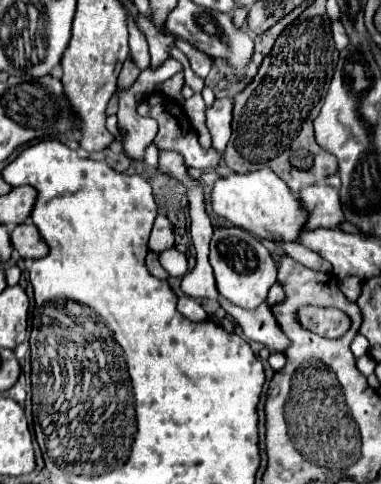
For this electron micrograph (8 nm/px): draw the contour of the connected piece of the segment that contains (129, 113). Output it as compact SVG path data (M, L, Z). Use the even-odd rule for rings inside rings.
M170 59L164 65L160 65L154 73L150 69L142 71L142 77L132 85L132 89L124 89L120 91L120 109L118 109L118 125L122 129L128 131L128 135L124 137L124 149L130 155L132 161L136 163L144 163L144 153L148 149L148 145L154 141L156 137L156 119L150 117L140 117L136 113L138 103L150 93L154 91L156 83L166 81L168 77L174 77L176 73L180 73L184 67L180 61Z

